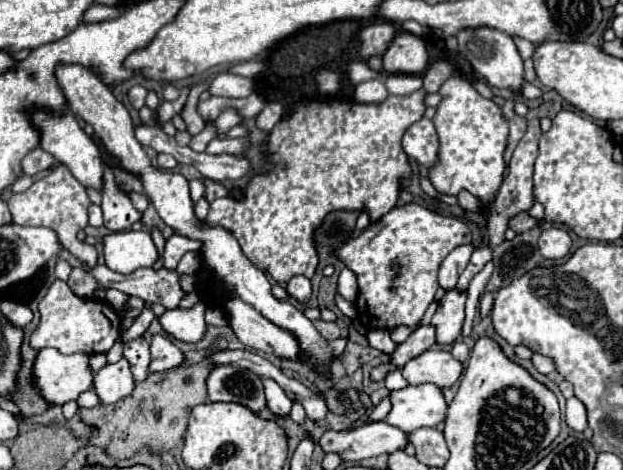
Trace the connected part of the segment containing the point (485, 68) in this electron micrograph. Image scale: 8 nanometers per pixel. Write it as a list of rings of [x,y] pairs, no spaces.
[[[476,27],[476,29],[464,29],[458,31],[458,49],[460,53],[470,61],[474,71],[486,79],[490,85],[500,89],[510,89],[514,93],[520,93],[520,87],[524,83],[524,69],[522,69],[522,57],[512,41],[510,35],[504,31],[498,31],[494,27]]]

